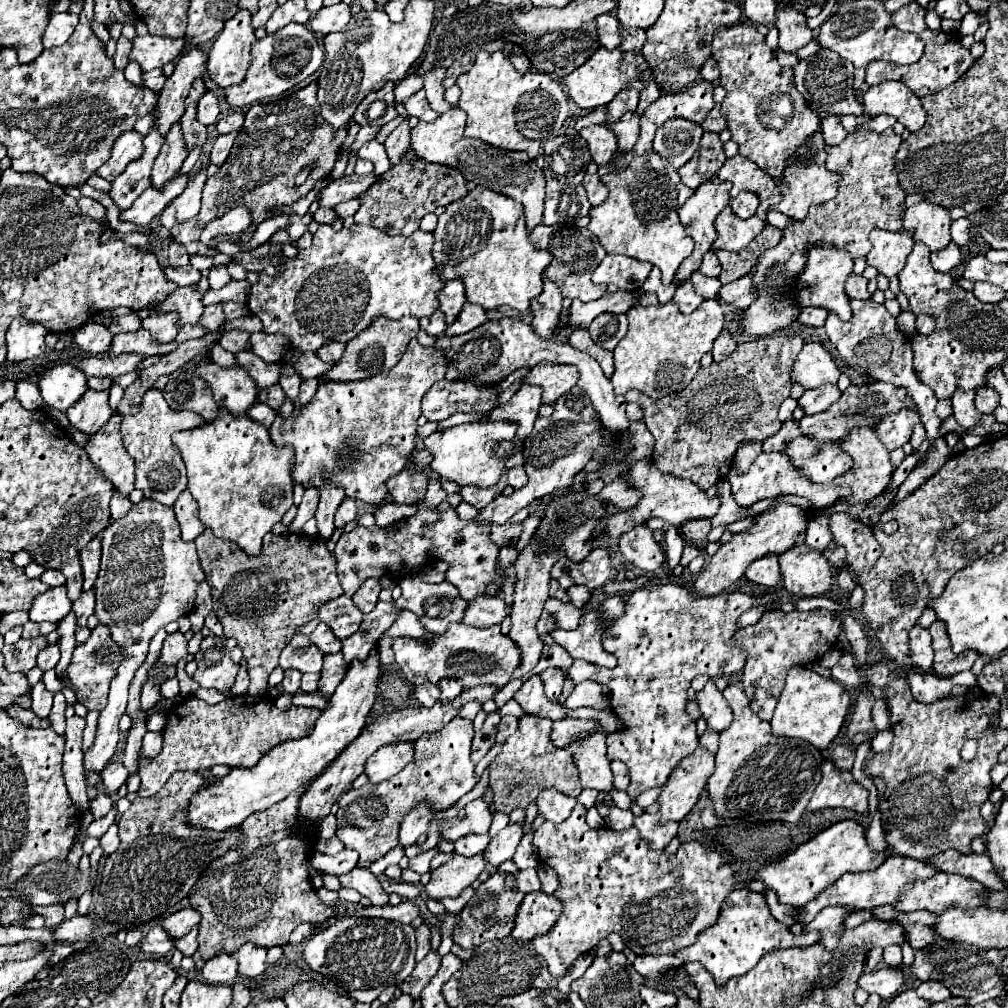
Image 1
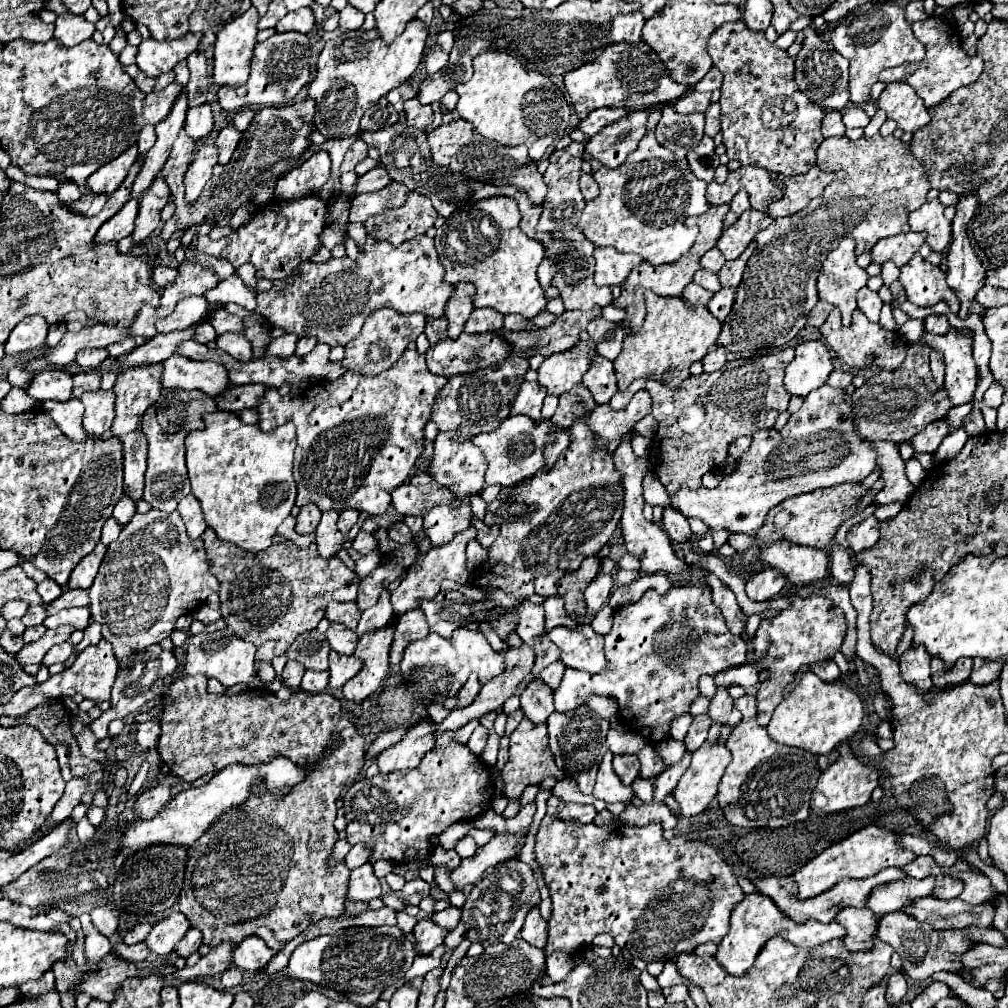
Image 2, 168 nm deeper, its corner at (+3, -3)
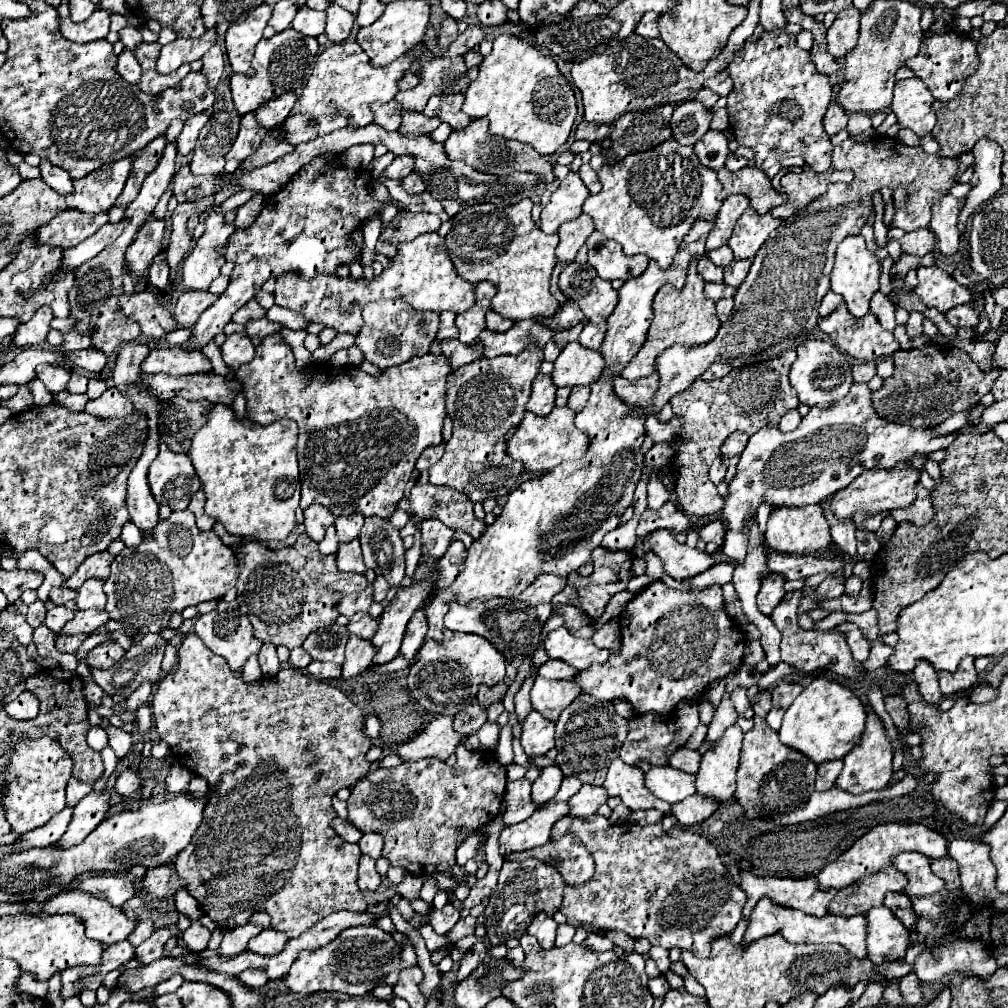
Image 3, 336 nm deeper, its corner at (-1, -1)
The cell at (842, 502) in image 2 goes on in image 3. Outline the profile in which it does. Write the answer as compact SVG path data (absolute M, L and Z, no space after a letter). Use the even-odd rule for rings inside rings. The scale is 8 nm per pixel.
M904 468L904 470L872 470L872 472L862 472L850 486L842 488L840 492L836 492L832 496L832 500L828 502L832 514L838 520L846 520L850 516L854 516L856 512L862 514L876 514L876 512L888 512L892 508L902 508L912 504L912 500L916 498L914 492L914 484L918 482L920 472L912 470L912 468Z

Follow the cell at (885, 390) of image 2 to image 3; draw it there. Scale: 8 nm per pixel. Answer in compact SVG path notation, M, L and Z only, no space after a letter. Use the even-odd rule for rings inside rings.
M936 344L924 350L898 350L892 354L892 360L894 374L884 380L880 390L872 392L872 406L880 418L890 418L896 424L908 424L912 428L932 428L952 414L968 410L990 392L1000 372L994 364L984 372L964 350L954 348L948 352Z

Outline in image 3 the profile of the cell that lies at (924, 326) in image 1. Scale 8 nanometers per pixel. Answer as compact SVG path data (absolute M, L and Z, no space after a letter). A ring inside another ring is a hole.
M962 304L962 306L956 306L952 310L948 310L946 314L946 320L954 326L954 328L974 328L980 320L976 316L976 312L972 312L970 304Z

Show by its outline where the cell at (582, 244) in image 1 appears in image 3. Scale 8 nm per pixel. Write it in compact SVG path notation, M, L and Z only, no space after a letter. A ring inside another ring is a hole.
M574 260L566 264L560 272L560 290L580 306L592 324L604 322L618 302L618 292L610 282L600 280L588 262L580 264Z

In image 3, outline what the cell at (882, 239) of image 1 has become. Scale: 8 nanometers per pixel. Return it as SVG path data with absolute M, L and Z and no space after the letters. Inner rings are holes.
M892 228L892 230L888 230L888 240L900 242L904 254L924 256L926 252L936 248L936 238L928 228L922 228L916 232L902 232L898 228Z

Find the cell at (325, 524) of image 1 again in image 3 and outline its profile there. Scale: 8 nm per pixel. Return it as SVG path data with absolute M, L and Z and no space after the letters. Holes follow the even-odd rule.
M354 538L354 540L346 542L346 544L338 544L336 566L342 572L358 572L358 574L366 572L364 558L362 558L362 548L360 548L358 538Z

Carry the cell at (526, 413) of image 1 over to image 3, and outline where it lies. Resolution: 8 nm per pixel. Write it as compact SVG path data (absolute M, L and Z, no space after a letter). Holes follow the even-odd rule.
M538 374L534 378L532 394L526 404L526 410L534 412L538 416L548 416L550 410L554 408L554 394L556 394L556 386L552 384L552 378Z

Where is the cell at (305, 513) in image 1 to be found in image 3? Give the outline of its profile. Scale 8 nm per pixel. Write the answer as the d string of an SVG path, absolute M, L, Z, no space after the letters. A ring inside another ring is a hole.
M312 504L312 506L308 506L308 508L304 510L306 534L308 534L312 540L316 540L316 542L320 542L320 540L324 538L326 528L332 526L334 520L336 520L336 516L334 516L328 508L324 508L324 506L320 506L320 504Z

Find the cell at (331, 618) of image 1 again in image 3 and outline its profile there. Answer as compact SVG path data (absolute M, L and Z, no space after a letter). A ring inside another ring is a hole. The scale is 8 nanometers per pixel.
M366 588L364 592L344 596L338 604L338 612L346 618L352 618L358 612L368 612L370 604L372 604L372 588Z

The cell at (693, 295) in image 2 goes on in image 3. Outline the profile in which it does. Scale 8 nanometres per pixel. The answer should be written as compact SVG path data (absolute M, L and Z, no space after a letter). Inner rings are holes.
M706 284L704 286L704 296L706 298L712 298L714 302L718 302L720 298L726 298L726 296L734 296L736 294L736 288L728 286L728 284Z

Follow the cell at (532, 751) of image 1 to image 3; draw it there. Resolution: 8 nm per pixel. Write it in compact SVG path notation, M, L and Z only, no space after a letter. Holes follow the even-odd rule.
M532 710L522 724L520 742L528 756L546 754L550 748L554 748L554 722Z

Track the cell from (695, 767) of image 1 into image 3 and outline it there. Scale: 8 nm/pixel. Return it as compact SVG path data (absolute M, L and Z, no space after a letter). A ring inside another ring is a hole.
M734 724L702 756L696 774L696 794L716 802L726 802L736 790L736 768L740 760L744 732Z

